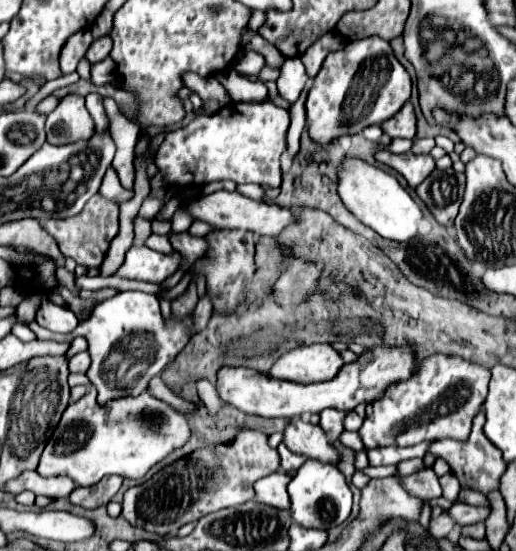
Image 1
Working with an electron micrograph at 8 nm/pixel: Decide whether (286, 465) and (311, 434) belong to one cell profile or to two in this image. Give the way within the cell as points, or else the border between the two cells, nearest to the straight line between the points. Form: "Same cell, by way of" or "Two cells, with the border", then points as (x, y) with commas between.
Two cells, with the border (282, 442), (284, 443), (284, 446), (288, 447), (288, 450), (291, 450), (293, 451), (293, 453), (299, 455), (304, 455), (304, 458), (307, 458)

